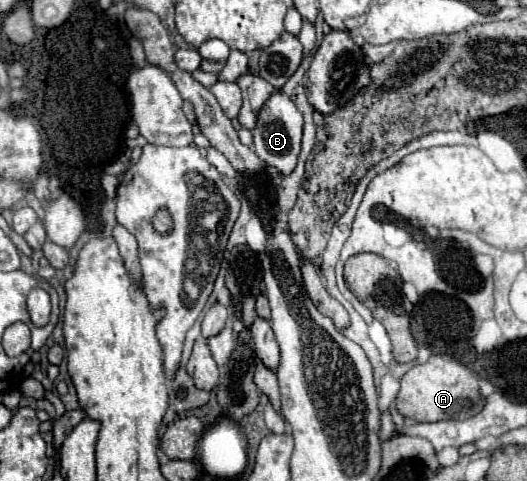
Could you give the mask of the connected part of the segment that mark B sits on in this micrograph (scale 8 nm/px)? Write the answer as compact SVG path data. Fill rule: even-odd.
M275 90L269 100L261 106L259 116L257 116L257 126L253 128L253 144L255 144L255 152L257 156L271 168L275 168L279 174L291 174L295 164L297 164L297 156L299 156L299 148L303 135L303 116L297 110L297 106L293 104L293 100L281 92Z

